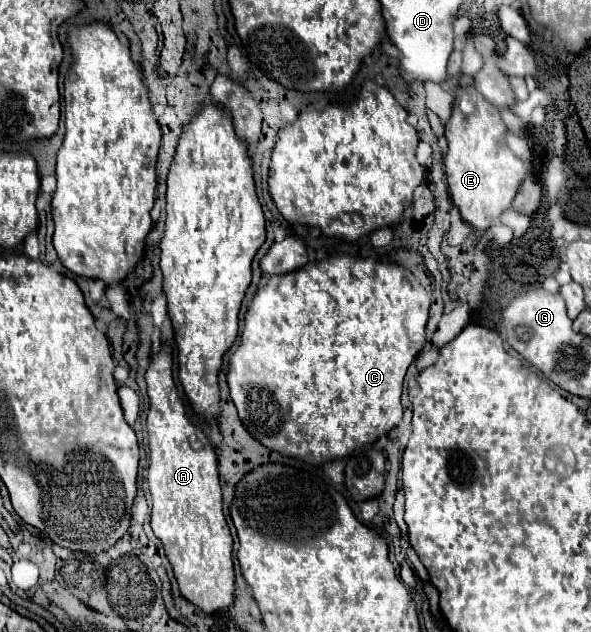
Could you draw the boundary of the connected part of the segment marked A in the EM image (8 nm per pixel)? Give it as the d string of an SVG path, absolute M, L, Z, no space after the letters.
M161 345L159 353L151 357L151 365L145 375L149 393L147 433L151 465L147 481L153 499L151 529L165 547L165 555L173 567L181 595L203 613L211 615L217 611L227 611L233 605L233 537L221 507L215 451L201 427L195 427L187 417L185 405L171 375L171 365L171 349Z

